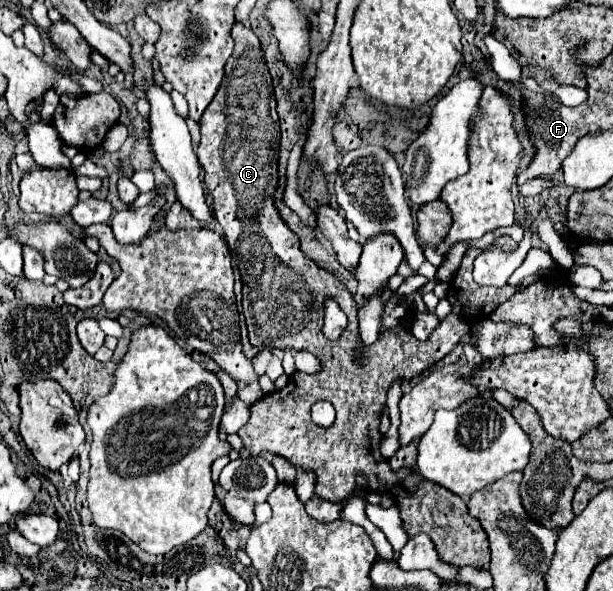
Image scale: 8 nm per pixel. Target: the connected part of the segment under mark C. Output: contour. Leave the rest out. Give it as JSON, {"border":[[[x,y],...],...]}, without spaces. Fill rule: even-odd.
{"border":[[[234,24],[232,38],[236,46],[226,62],[222,88],[218,88],[200,120],[202,140],[196,154],[206,172],[204,184],[214,198],[214,216],[224,228],[242,276],[242,306],[250,342],[254,346],[268,346],[268,340],[278,340],[278,346],[284,342],[280,348],[304,348],[318,356],[322,364],[318,374],[294,372],[286,388],[274,390],[254,402],[250,406],[250,420],[238,430],[238,436],[252,456],[268,452],[286,458],[292,466],[314,472],[316,494],[330,502],[342,502],[352,496],[356,476],[366,476],[366,492],[392,490],[400,508],[402,526],[410,538],[422,532],[428,534],[440,560],[446,564],[488,568],[488,536],[478,520],[468,514],[466,502],[422,478],[416,468],[392,470],[390,462],[380,454],[382,434],[378,432],[388,388],[396,380],[420,376],[450,354],[462,336],[470,332],[470,326],[460,316],[448,314],[424,342],[416,340],[408,328],[398,324],[382,330],[376,344],[362,346],[354,296],[336,274],[316,266],[302,254],[298,236],[286,226],[274,206],[280,164],[304,132],[304,116],[312,110],[312,86],[308,78],[298,82],[298,74],[286,66],[270,66],[274,68],[270,70],[264,62],[258,36],[244,24]],[[324,296],[336,298],[348,316],[348,328],[336,342],[330,342],[322,334]],[[296,326],[302,328],[296,330]],[[314,400],[334,400],[336,422],[330,428],[320,428],[310,420],[310,404]]]}

